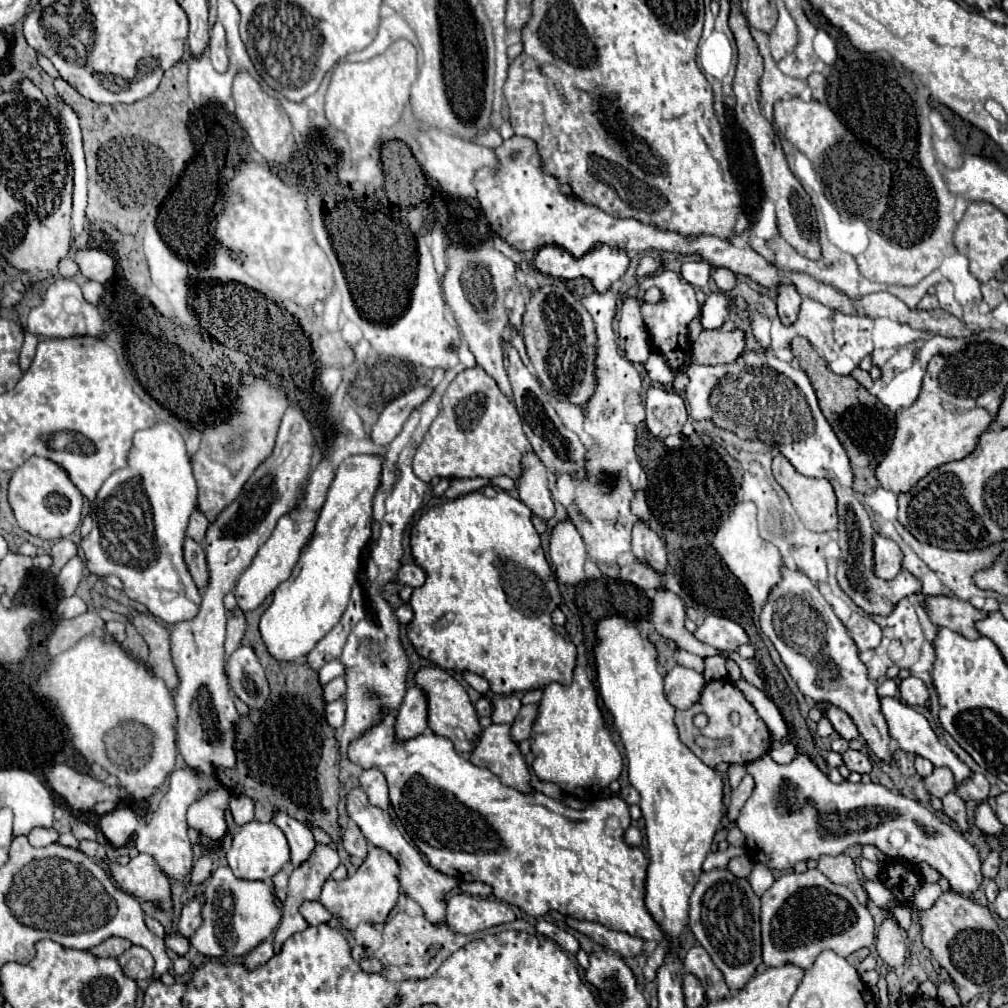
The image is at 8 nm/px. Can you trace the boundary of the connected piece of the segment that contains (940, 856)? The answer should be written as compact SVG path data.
M761 756L745 765L747 774L755 778L755 788L745 806L741 808L741 814L737 818L739 830L747 838L747 852L749 856L767 866L769 870L789 870L797 862L807 860L819 860L819 856L839 856L843 850L847 850L853 844L869 844L875 846L879 852L893 860L903 860L911 864L927 862L931 868L935 868L943 878L949 880L949 886L953 892L961 896L971 896L979 886L983 886L985 878L981 874L981 860L975 846L971 846L961 832L953 830L949 824L945 824L941 818L937 818L929 808L925 808L921 802L907 798L903 794L893 794L881 784L833 784L827 774L823 774L809 756L797 756L791 764L781 766L775 764L769 756Z

